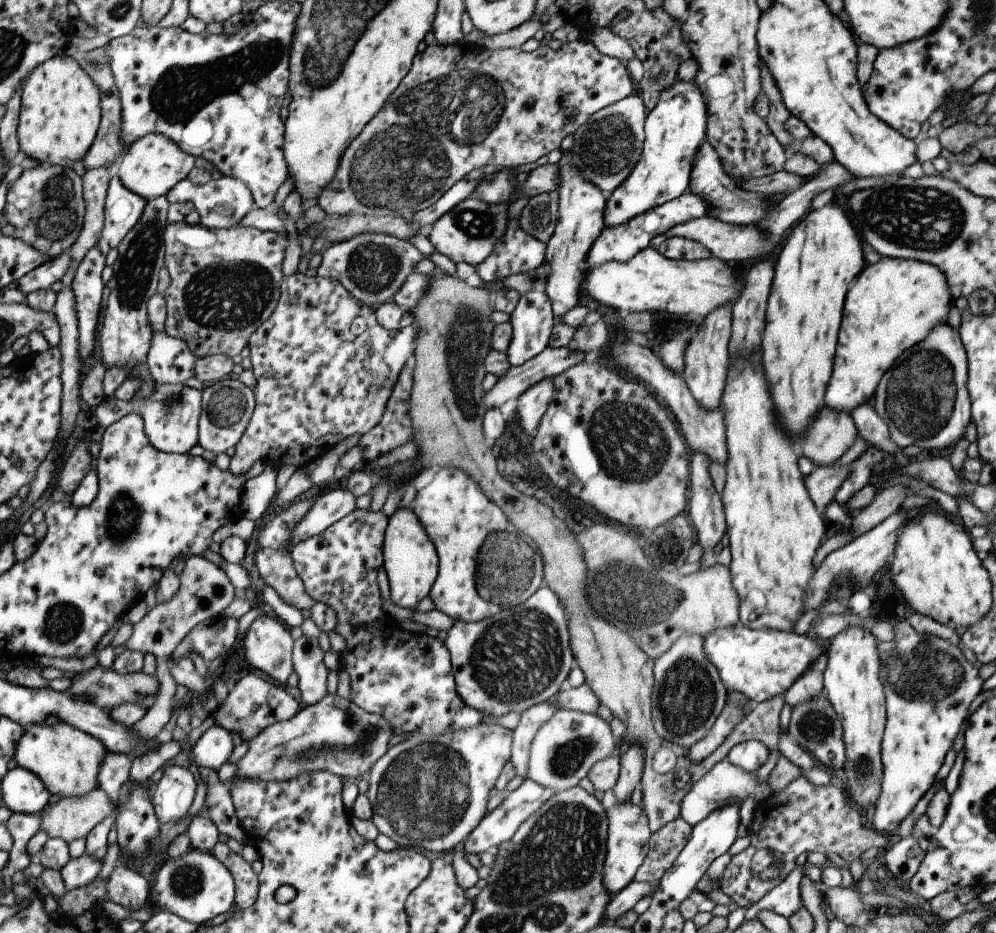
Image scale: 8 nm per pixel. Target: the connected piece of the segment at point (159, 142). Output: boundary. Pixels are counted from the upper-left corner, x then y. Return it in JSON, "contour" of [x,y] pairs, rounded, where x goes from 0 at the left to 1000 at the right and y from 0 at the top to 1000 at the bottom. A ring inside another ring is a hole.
{"contour":[[[149,144],[136,150],[122,165],[113,182],[123,202],[148,215],[165,210],[182,193],[187,192],[189,185],[195,180],[196,169],[183,163],[172,150],[160,144]]]}

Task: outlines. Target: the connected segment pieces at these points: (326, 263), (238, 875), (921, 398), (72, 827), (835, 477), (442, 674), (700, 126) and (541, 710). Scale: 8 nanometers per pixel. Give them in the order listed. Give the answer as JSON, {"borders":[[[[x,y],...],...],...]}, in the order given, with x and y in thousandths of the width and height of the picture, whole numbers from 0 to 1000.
{"borders":[[[[379,250],[360,251],[350,257],[328,264],[322,272],[322,283],[317,289],[317,296],[340,302],[355,322],[377,330],[380,326],[394,320],[407,298],[425,277],[426,274],[408,257]]],[[[220,901],[214,907],[213,917],[222,924],[228,935],[232,937],[235,946],[235,970],[238,974],[250,973],[258,961],[259,943],[251,926],[248,926],[241,916],[228,909]]],[[[949,345],[935,352],[923,369],[917,369],[887,399],[873,432],[903,480],[917,477],[929,486],[951,482],[968,468],[974,452],[970,409],[971,386],[967,369],[962,356]]],[[[98,844],[84,853],[60,855],[53,862],[46,862],[40,869],[40,890],[49,898],[59,898],[68,905],[85,898],[95,884],[113,869],[110,856]]],[[[854,496],[848,499],[820,499],[816,502],[808,512],[806,519],[810,523],[810,529],[814,534],[814,538],[818,540],[820,549],[827,556],[827,547],[829,542],[835,538],[838,532],[838,525],[844,521],[844,517],[850,512]]],[[[355,546],[345,555],[342,555],[339,559],[332,562],[332,564],[329,566],[326,566],[324,570],[316,572],[316,574],[312,574],[312,577],[308,577],[308,579],[298,581],[298,583],[291,588],[291,598],[294,609],[296,609],[296,614],[302,622],[302,625],[306,630],[306,635],[308,635],[308,639],[314,643],[314,646],[320,645],[330,650],[330,652],[336,656],[336,660],[338,660],[338,669],[336,669],[336,673],[334,673],[334,675],[336,675],[336,677],[338,677],[338,680],[340,680],[340,682],[346,686],[346,695],[344,695],[344,699],[340,701],[340,711],[341,716],[344,716],[344,718],[348,720],[350,751],[354,752],[354,755],[357,757],[360,757],[360,759],[362,759],[365,763],[385,767],[387,772],[391,774],[391,778],[393,778],[393,782],[395,782],[397,787],[411,787],[411,785],[413,785],[415,788],[418,786],[423,788],[441,788],[451,785],[451,782],[457,783],[477,780],[477,778],[481,778],[481,776],[483,776],[483,772],[486,766],[483,765],[483,763],[479,763],[479,761],[476,761],[475,759],[470,759],[467,757],[467,755],[460,749],[459,744],[457,744],[451,701],[449,697],[447,697],[445,689],[441,688],[441,686],[437,686],[438,684],[429,682],[427,678],[409,677],[409,675],[404,675],[397,668],[395,668],[390,660],[388,660],[385,652],[383,652],[384,641],[382,640],[378,624],[378,611],[381,611],[381,609],[383,609],[385,606],[384,580],[389,562],[390,555],[387,554],[387,551],[385,551],[383,548],[372,549],[371,547]]],[[[678,85],[674,92],[662,99],[662,106],[649,122],[644,166],[634,185],[613,206],[605,223],[607,243],[619,242],[646,229],[654,223],[678,213],[692,199],[694,176],[698,171],[701,156],[709,151],[710,111],[706,101],[695,87]]],[[[551,749],[550,751],[534,756],[520,765],[519,776],[514,783],[511,817],[515,819],[515,825],[517,825],[517,831],[521,832],[521,835],[529,835],[529,808],[531,808],[531,800],[535,789],[537,789],[537,785],[559,761],[557,750]]]]}

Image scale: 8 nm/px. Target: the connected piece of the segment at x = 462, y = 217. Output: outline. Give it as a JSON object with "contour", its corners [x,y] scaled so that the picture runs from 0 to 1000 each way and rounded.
{"contour":[[[467,212],[432,240],[427,253],[439,271],[448,274],[457,284],[467,281],[477,286],[495,270],[495,262],[505,255],[509,244],[509,223],[510,218],[489,218],[479,212]]]}

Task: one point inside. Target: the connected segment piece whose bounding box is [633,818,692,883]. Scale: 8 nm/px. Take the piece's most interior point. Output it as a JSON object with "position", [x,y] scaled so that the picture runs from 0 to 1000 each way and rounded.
{"position":[667,906]}

